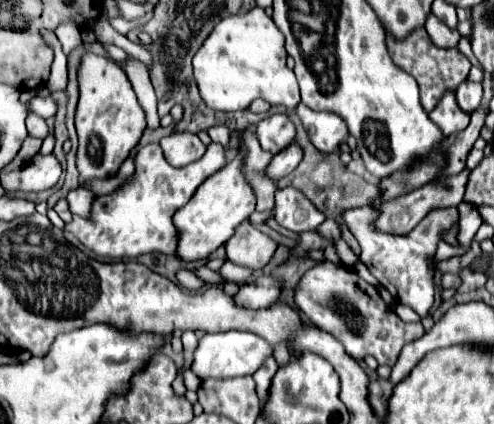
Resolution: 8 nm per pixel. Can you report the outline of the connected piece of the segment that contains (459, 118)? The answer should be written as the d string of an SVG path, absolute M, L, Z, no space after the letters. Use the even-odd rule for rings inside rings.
M454 93L444 95L444 99L438 103L438 107L430 113L430 119L440 127L442 135L452 135L452 133L464 131L470 123L470 117L456 107Z

